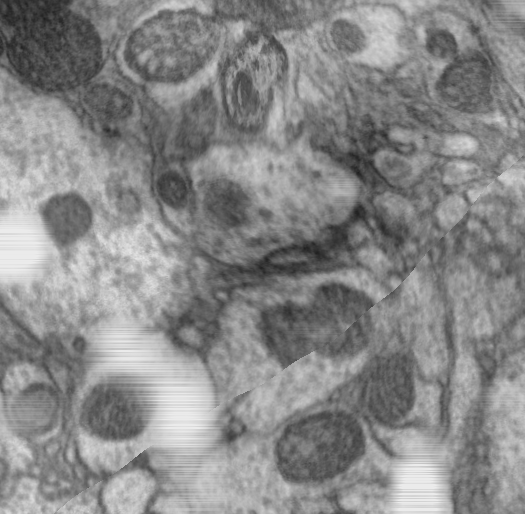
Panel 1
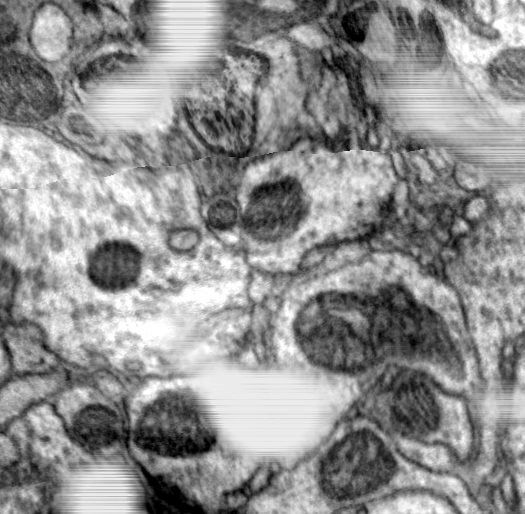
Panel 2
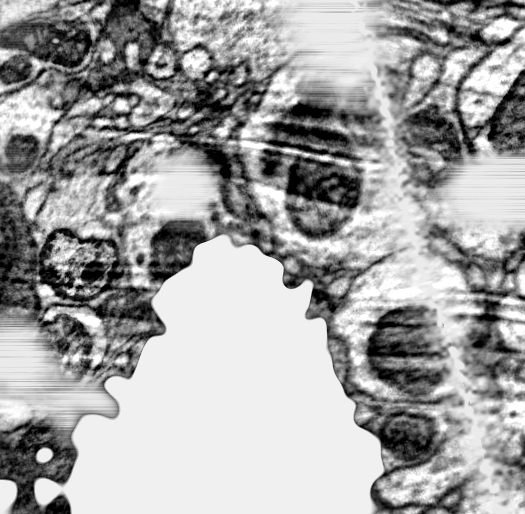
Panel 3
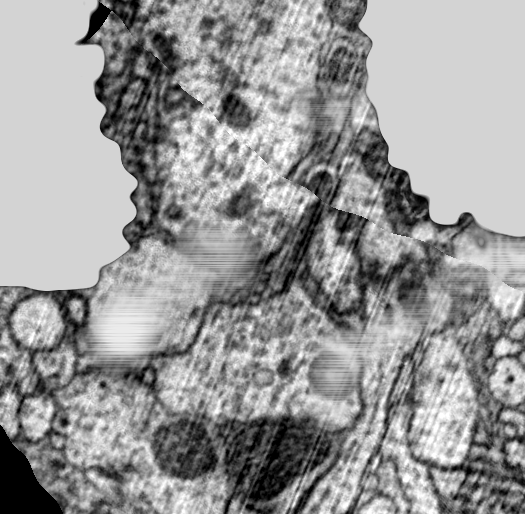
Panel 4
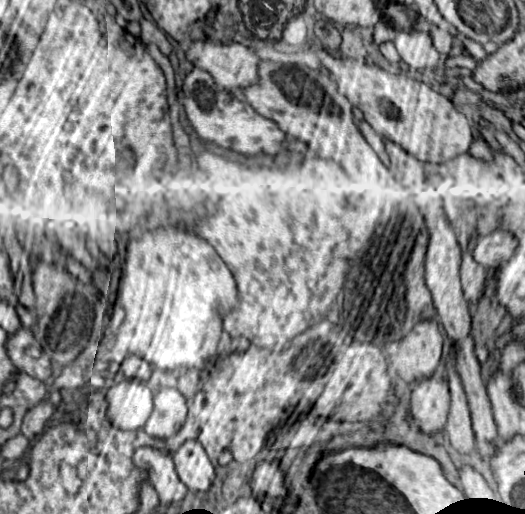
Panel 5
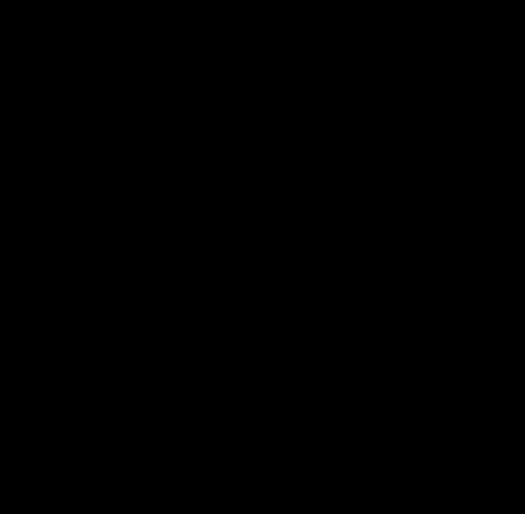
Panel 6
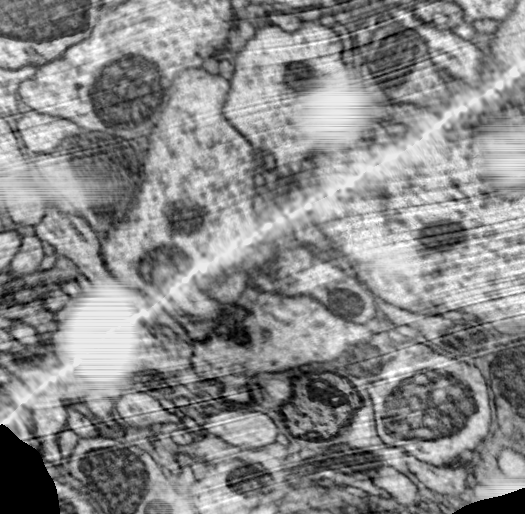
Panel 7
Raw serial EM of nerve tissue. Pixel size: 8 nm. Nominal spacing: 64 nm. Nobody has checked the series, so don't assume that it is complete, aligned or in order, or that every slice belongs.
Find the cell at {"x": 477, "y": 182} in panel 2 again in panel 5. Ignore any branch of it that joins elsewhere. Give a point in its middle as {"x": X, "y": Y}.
{"x": 508, "y": 71}

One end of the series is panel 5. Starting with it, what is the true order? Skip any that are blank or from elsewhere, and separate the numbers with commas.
5, 4, 7, 1, 3, 2

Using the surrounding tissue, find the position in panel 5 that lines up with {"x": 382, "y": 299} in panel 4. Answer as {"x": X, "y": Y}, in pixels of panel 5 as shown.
{"x": 289, "y": 109}

